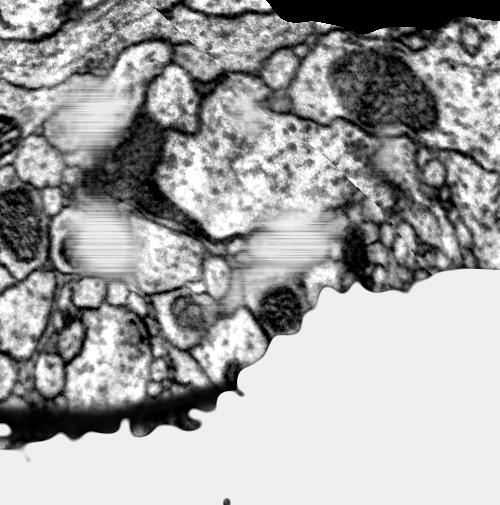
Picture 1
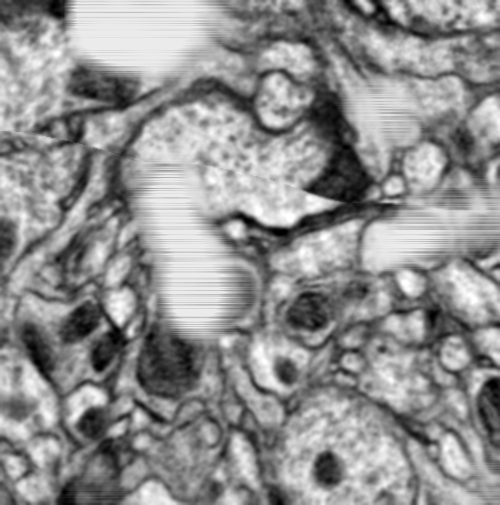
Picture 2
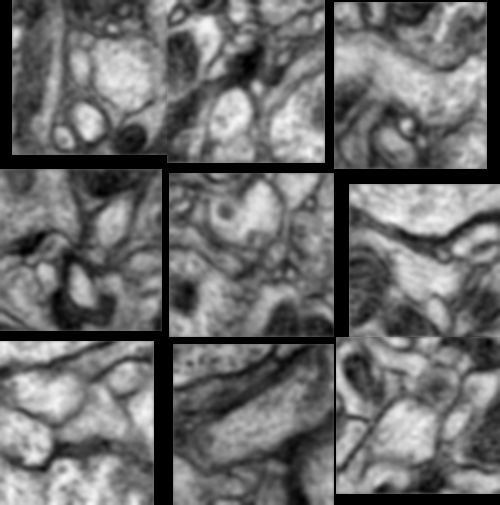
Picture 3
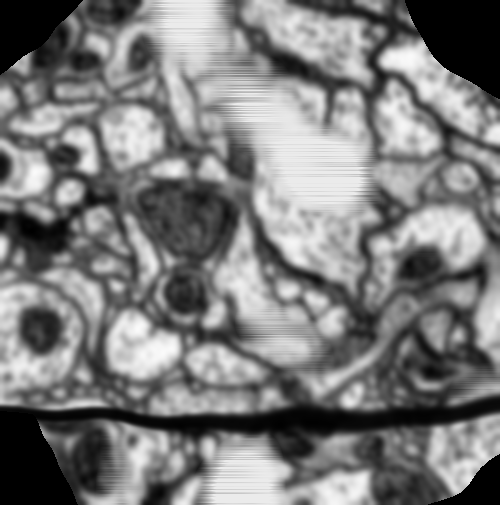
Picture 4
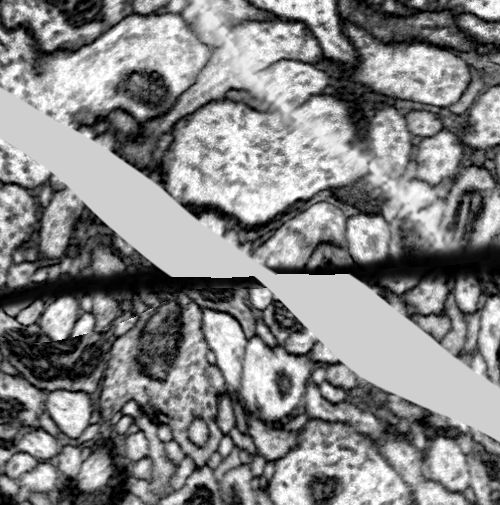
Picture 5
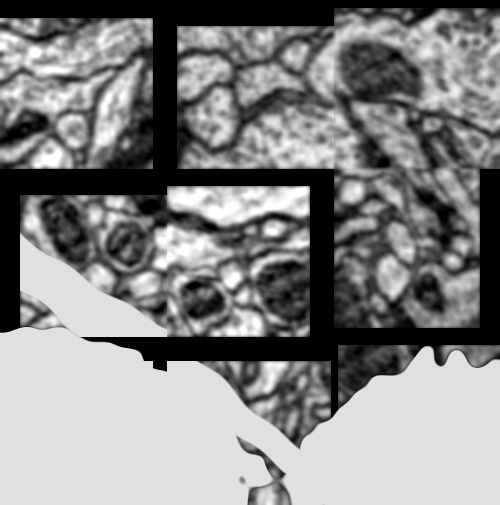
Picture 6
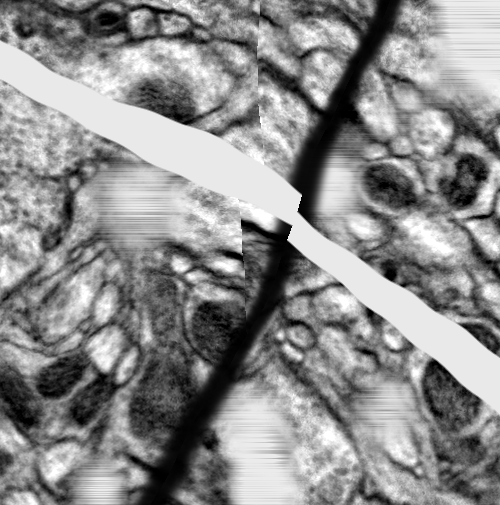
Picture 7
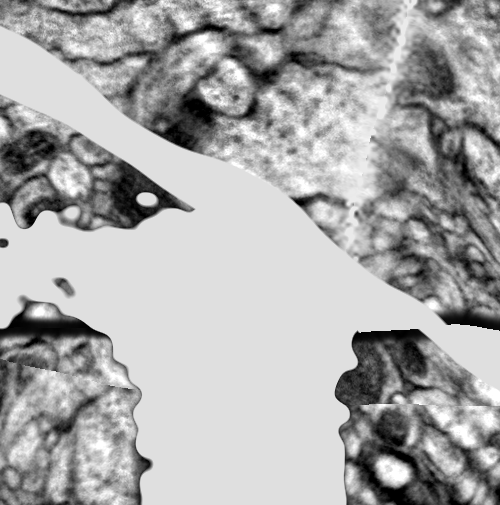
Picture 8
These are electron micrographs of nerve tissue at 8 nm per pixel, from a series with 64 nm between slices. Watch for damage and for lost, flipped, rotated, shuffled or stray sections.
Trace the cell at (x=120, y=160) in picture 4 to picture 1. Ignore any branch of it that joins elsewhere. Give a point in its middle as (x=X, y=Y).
(x=13, y=322)

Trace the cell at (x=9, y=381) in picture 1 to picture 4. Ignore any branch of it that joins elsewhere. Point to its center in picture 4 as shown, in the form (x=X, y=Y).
(x=74, y=150)

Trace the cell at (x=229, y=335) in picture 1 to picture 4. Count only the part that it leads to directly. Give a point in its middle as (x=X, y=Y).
(x=137, y=349)

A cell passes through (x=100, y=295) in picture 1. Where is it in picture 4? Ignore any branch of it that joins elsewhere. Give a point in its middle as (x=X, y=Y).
(x=165, y=169)

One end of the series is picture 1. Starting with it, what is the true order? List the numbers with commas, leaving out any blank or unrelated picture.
1, 8, 6, 2, 7, 5, 3, 4

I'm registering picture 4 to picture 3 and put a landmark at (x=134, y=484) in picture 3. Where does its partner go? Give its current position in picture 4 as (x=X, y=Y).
(x=376, y=255)

